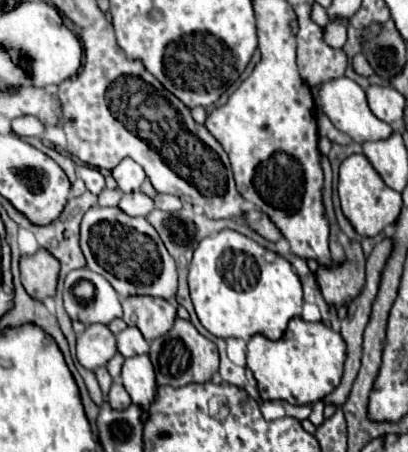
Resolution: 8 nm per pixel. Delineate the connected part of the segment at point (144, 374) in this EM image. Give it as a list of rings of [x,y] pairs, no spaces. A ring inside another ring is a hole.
[[[139,355],[139,357],[129,357],[123,363],[123,387],[129,393],[131,401],[141,407],[141,421],[147,421],[149,409],[155,401],[157,395],[157,381],[155,381],[155,371],[151,365],[149,355]]]

